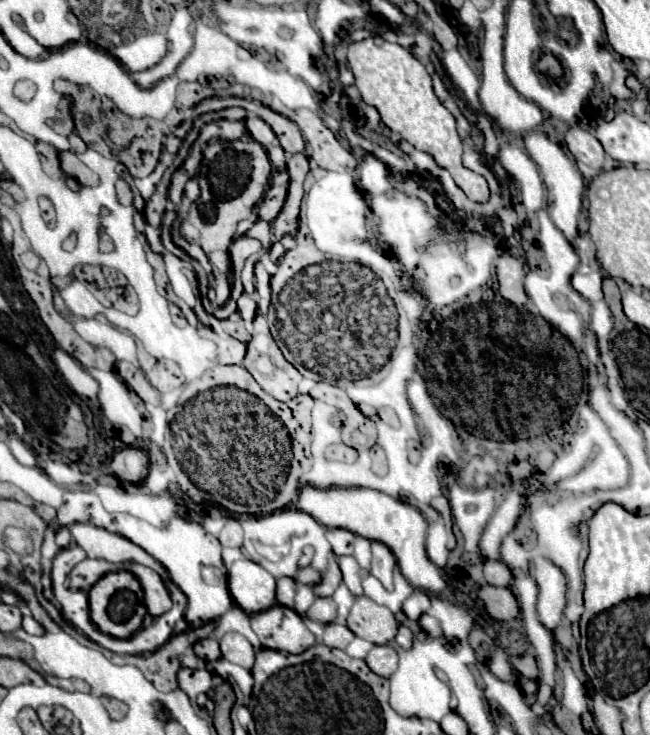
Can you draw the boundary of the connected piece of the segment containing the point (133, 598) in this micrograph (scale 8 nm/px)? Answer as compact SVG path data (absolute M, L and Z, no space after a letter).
M114 571L98 579L98 583L94 583L94 587L88 591L88 599L90 599L90 617L94 625L100 627L100 631L120 639L126 639L132 633L136 633L146 615L142 587L136 575L130 571Z

